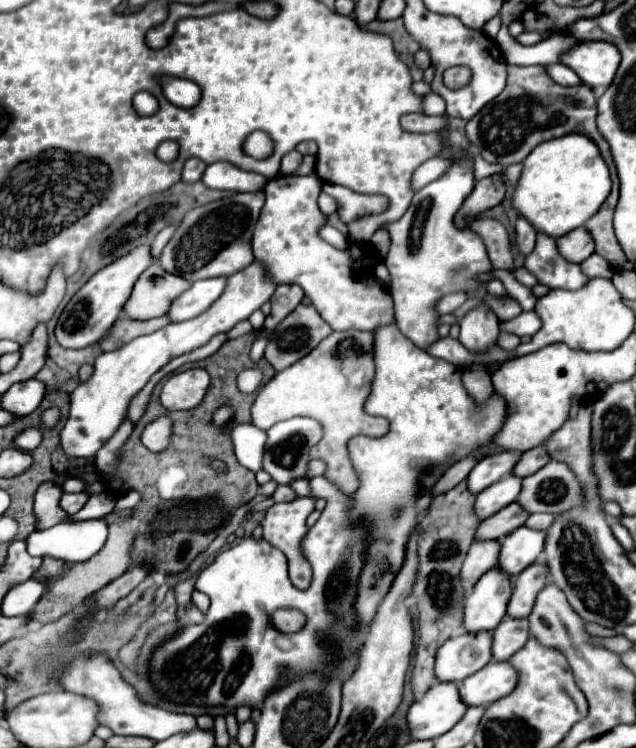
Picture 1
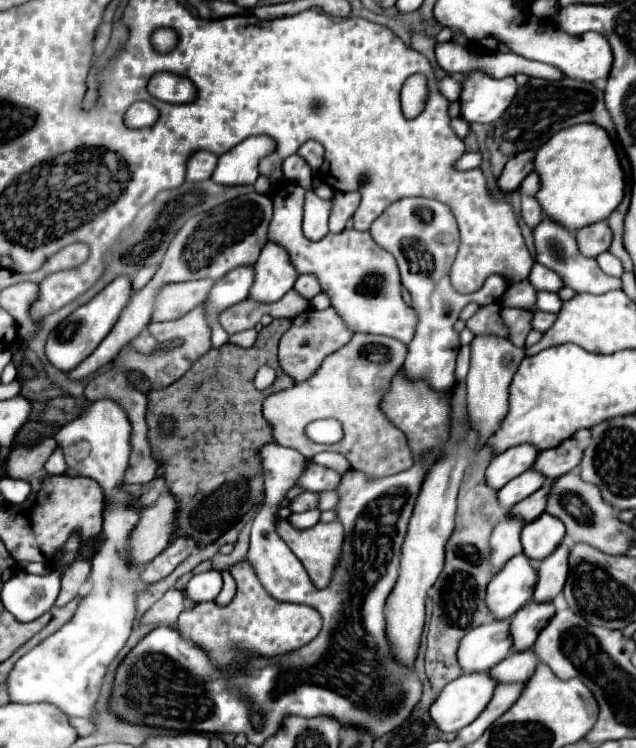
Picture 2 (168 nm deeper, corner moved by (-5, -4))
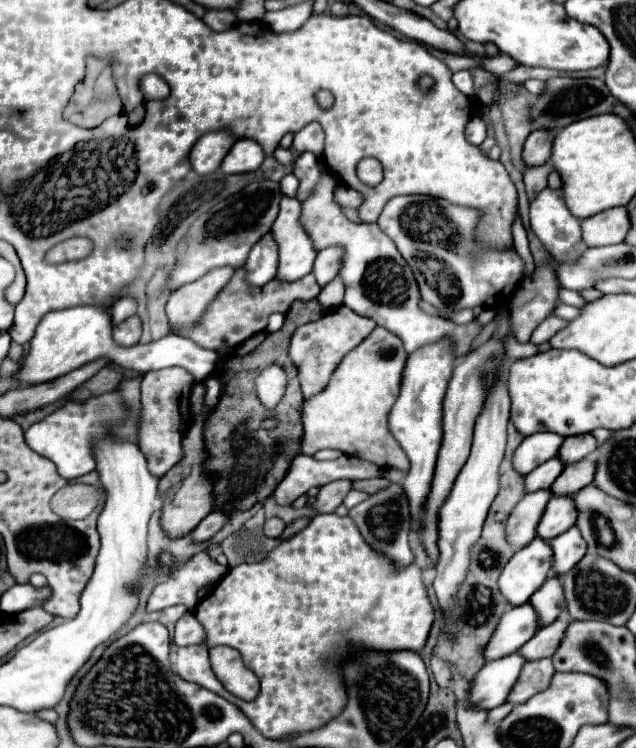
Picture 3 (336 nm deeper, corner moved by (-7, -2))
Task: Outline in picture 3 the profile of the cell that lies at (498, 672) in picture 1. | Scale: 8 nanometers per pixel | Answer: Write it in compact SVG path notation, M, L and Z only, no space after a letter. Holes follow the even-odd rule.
M558 617L556 621L552 621L552 625L544 625L542 629L536 631L536 635L520 649L520 653L528 659L528 661L536 661L536 659L544 659L544 657L552 657L552 653L558 649L566 627L570 621L562 617Z

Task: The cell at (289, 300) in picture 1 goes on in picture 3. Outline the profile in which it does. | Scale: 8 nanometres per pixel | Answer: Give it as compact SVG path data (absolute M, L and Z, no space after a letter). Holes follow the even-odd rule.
M326 247L318 253L312 273L316 275L316 281L318 281L320 287L330 283L340 273L342 259L344 259L344 249L342 247Z

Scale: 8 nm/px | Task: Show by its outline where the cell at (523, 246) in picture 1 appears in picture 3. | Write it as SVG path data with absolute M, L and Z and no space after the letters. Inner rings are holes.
M544 163L540 167L532 167L524 171L524 183L526 183L526 193L528 197L536 197L536 193L540 193L540 189L544 189L548 185L548 175L554 171L554 167L550 163Z

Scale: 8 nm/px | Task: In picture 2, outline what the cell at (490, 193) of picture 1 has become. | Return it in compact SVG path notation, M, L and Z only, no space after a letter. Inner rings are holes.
M522 151L522 155L514 155L508 159L502 175L498 177L498 189L504 193L516 191L522 183L522 179L534 169L534 153Z

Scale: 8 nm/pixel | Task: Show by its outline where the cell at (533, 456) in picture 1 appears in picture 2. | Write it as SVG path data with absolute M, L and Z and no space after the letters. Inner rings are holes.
M566 439L562 445L554 449L540 451L532 469L548 479L556 479L558 475L572 471L580 463L580 459L582 459L582 451L578 447L578 441Z

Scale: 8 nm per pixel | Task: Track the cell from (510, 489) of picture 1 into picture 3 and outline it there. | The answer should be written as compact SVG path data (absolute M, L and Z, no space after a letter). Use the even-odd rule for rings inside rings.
M554 457L540 467L536 467L532 473L526 475L526 491L536 491L536 489L548 489L552 483L558 479L558 475L564 471L564 461L560 457Z

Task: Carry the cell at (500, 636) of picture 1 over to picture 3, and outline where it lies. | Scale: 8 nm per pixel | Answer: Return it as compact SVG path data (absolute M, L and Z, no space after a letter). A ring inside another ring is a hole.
M550 575L544 581L544 585L530 597L530 603L534 605L534 609L540 615L540 625L552 623L566 607L564 589L562 589L560 579L556 575Z

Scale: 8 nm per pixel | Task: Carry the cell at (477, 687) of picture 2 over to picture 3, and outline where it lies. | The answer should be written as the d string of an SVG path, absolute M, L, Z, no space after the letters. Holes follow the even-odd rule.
M520 653L488 661L472 679L472 705L476 709L494 709L510 695L526 659Z

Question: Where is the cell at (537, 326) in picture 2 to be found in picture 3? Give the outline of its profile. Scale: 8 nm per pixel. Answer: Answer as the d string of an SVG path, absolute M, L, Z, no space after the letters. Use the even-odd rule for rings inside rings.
M558 303L558 307L554 309L554 315L562 317L562 319L566 319L566 321L572 321L572 319L576 319L576 317L580 315L580 309L570 307L570 305L564 305L564 303Z

